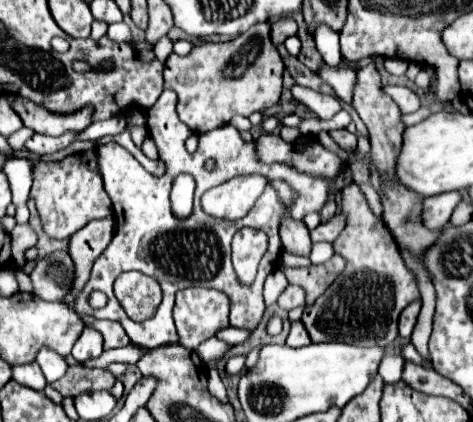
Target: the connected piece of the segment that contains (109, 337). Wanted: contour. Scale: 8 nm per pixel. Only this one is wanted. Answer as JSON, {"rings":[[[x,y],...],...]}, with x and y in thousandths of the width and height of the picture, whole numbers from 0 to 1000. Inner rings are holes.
{"rings":[[[173,749],[173,763],[182,777],[203,777],[216,796],[220,796],[218,827],[237,829],[237,825],[254,825],[275,815],[262,777],[254,777],[254,768],[237,768],[233,758],[207,758],[199,749]]]}

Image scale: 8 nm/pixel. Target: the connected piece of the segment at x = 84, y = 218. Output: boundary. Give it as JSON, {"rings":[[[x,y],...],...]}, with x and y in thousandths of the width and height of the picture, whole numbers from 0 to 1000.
{"rings":[[[165,360],[118,389],[76,384],[72,436],[63,469],[76,474],[76,493],[93,536],[93,550],[110,564],[144,564],[161,545],[178,540],[195,521],[211,521],[237,507],[233,469],[216,441],[211,412],[203,408],[203,360]]]}

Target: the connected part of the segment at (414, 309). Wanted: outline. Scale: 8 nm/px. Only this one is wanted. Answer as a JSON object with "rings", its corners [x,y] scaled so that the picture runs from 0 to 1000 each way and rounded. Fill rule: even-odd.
{"rings":[[[879,711],[879,716],[871,716],[867,725],[858,725],[858,730],[850,735],[850,744],[846,744],[846,763],[841,763],[846,796],[863,801],[863,796],[871,791],[871,782],[875,782],[875,768],[879,768],[879,754],[884,754],[884,739],[888,739],[888,730],[892,730],[892,716],[888,716],[888,711]]]}

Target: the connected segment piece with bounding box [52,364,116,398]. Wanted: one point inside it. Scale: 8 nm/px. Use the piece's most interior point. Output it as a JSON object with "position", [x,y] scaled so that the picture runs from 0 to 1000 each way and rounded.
{"position":[165,898]}

